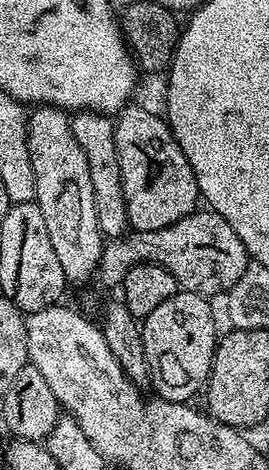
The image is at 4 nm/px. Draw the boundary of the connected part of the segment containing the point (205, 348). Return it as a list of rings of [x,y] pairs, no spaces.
[[[180,290],[170,300],[162,300],[150,316],[142,319],[142,340],[146,344],[146,360],[149,371],[155,377],[151,379],[155,393],[168,402],[182,402],[185,404],[193,401],[192,397],[198,395],[207,387],[209,374],[212,371],[212,363],[215,360],[218,333],[216,334],[216,318],[212,315],[213,303],[201,294]]]

